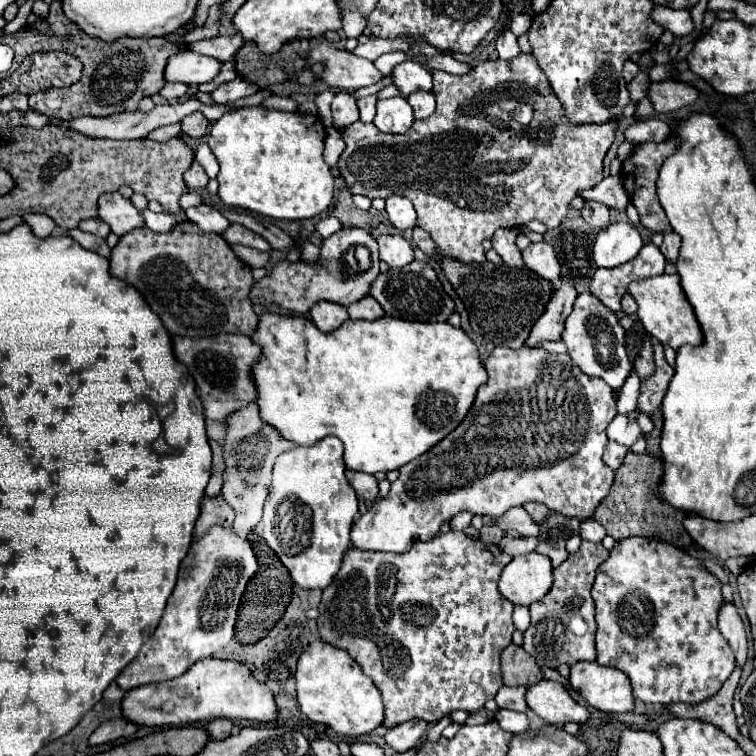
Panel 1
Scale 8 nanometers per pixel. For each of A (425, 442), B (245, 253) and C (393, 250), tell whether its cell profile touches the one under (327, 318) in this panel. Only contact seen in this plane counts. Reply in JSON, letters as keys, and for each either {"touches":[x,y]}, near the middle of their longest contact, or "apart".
{"A":{"touches":[324,330]},"B":"apart","C":"apart"}

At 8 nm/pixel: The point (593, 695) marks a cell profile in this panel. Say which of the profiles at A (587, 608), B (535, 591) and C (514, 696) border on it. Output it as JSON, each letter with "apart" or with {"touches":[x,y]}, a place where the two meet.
{"A":{"touches":[582,660]},"B":"apart","C":"apart"}

